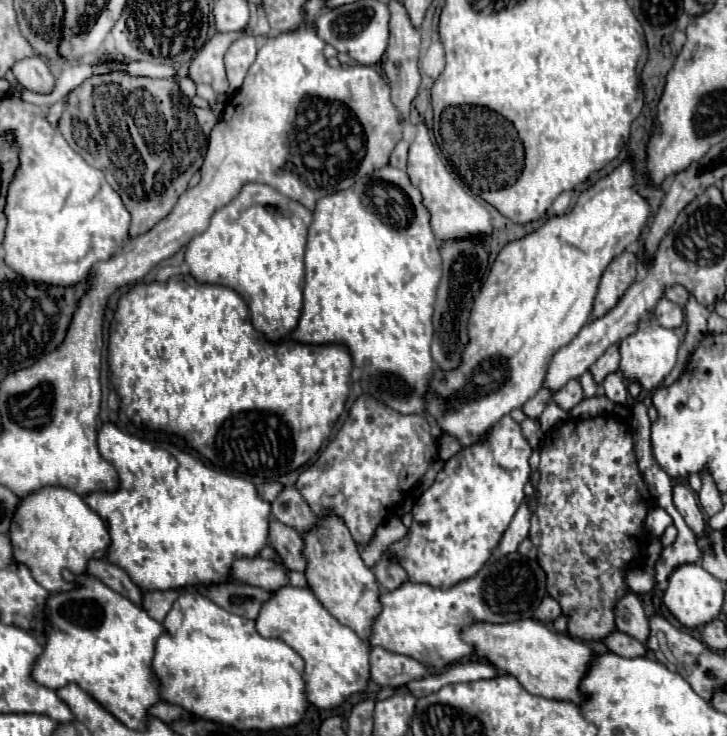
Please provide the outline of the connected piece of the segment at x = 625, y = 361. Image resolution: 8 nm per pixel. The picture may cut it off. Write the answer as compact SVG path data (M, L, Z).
M644 318L638 324L638 330L620 342L620 372L626 376L626 380L640 380L642 388L652 390L662 384L662 380L672 372L676 364L676 354L678 354L680 338L676 336L674 330L662 328L658 324L652 324L648 318Z

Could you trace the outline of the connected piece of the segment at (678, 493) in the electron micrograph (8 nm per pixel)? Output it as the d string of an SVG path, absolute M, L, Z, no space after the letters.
M674 486L674 504L678 508L678 512L682 514L682 518L686 520L688 528L696 534L696 536L704 536L706 534L706 520L704 514L694 498L694 494L686 488L686 486Z

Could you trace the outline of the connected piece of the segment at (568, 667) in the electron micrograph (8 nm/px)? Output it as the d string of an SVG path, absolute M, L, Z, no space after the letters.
M518 620L510 624L476 624L464 630L462 638L476 648L478 656L486 656L496 668L512 674L530 692L550 700L566 700L582 704L586 694L580 692L580 680L586 676L594 652L584 642L568 634L556 634L536 620Z

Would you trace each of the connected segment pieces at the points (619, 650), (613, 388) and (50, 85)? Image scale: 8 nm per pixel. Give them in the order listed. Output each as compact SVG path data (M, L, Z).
M612 632L608 638L604 638L604 642L614 654L620 654L620 656L626 656L626 658L646 656L646 652L648 652L646 644L638 642L636 638L628 636L628 634L622 634L622 632Z
M614 372L614 374L608 374L602 382L604 386L604 394L616 402L616 404L626 404L628 402L628 388L626 388L626 382L622 378L620 372Z
M24 58L14 64L12 68L18 82L22 82L24 88L38 94L50 94L56 86L56 74L54 70L40 58Z

